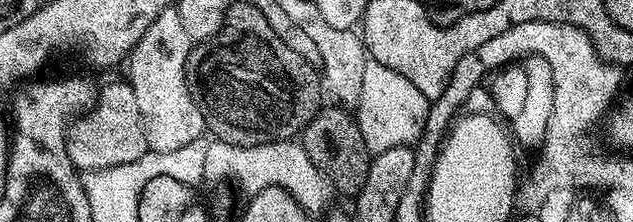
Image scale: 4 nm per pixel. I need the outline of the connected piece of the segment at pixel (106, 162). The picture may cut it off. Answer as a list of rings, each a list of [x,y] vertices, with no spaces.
[[[132,83],[102,87],[97,103],[68,125],[65,148],[73,165],[82,173],[98,172],[140,160],[147,151],[147,133],[139,114],[139,102],[135,102]]]

